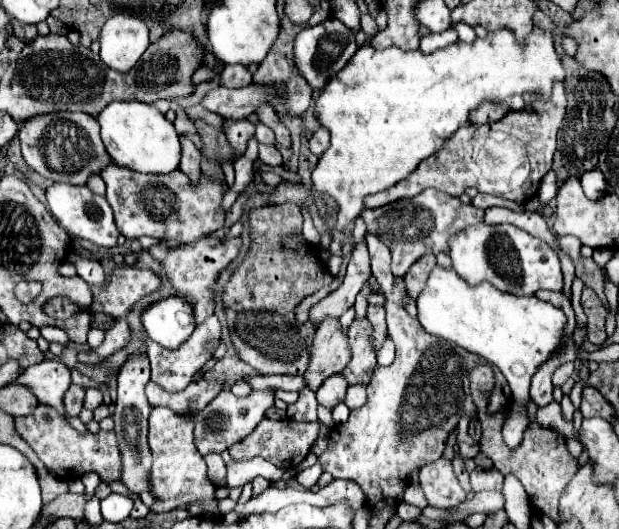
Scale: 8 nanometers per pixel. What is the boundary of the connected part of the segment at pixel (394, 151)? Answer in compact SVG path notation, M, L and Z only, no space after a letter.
M534 27L534 31L526 37L526 43L520 45L514 37L514 33L510 33L508 29L500 29L500 31L490 31L486 35L486 39L476 39L474 43L452 43L444 49L438 49L430 55L424 55L420 53L418 49L416 51L402 51L402 49L396 49L396 47L388 47L388 49L374 49L370 45L364 45L360 47L352 59L344 65L342 71L338 71L334 77L328 79L328 83L324 85L320 97L316 99L316 105L314 105L314 115L318 119L318 123L322 127L326 127L330 131L330 147L326 149L326 153L320 157L316 169L312 171L312 181L314 181L314 189L320 191L320 193L328 193L330 197L334 197L338 201L338 223L336 227L344 227L346 223L354 221L356 217L360 217L360 213L364 211L364 197L370 195L370 193L378 193L382 189L388 189L392 185L396 185L398 181L402 181L404 177L408 177L416 165L424 159L424 157L430 157L432 153L436 153L436 149L440 149L440 145L444 145L444 141L456 133L458 127L470 123L468 119L468 113L480 103L480 101L506 101L510 99L512 95L524 95L524 93L540 93L542 97L550 97L550 91L552 91L552 83L554 81L562 81L564 79L564 67L562 67L562 61L560 57L556 55L556 49L554 49L554 37L550 31L544 31L544 29L538 29Z

